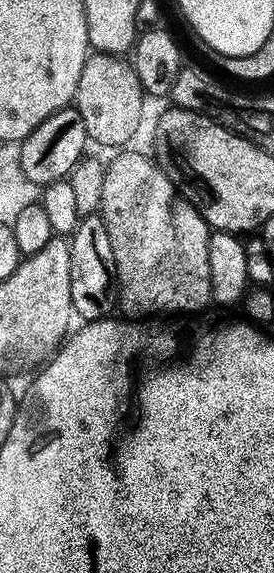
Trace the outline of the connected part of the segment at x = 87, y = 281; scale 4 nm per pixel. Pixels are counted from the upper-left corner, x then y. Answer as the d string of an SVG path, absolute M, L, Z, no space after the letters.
M101 213L90 214L83 217L79 221L78 227L75 228L73 234L69 235L68 238L70 244L70 259L72 260L72 304L74 305L74 313L81 319L83 323L87 322L99 322L102 318L109 318L115 313L116 307L118 306L118 277L116 276L116 260L112 260L112 240L108 240L108 228L104 224Z

